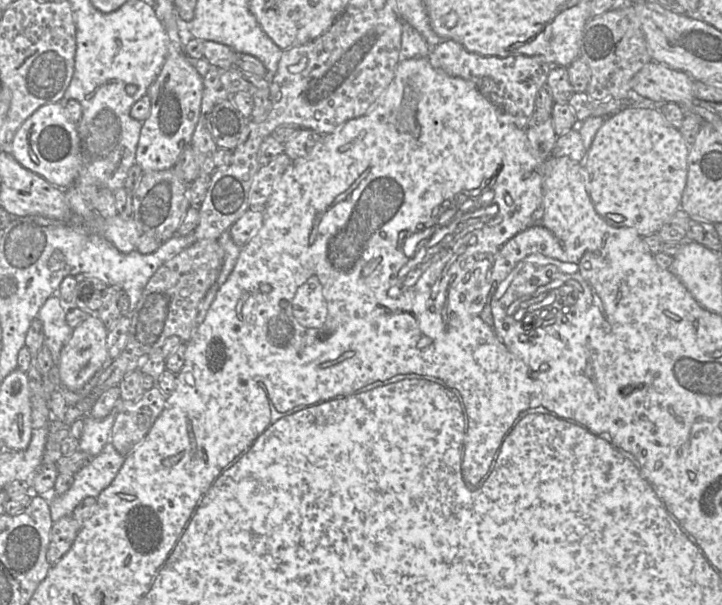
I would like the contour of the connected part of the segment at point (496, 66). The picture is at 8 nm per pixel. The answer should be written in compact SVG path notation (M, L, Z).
M443 40L440 44L436 45L435 47L431 47L428 59L434 68L444 72L445 74L453 76L453 77L459 77L459 78L472 82L485 98L487 98L490 102L492 102L494 105L499 107L502 111L504 111L518 127L523 128L523 129L526 128L530 117L532 116L532 114L535 111L536 96L537 96L539 90L544 85L547 84L547 79L548 79L550 70L552 69L552 67L559 67L558 65L551 65L542 56L510 55L507 57L498 57L498 56L480 55L478 53L474 53L474 52L467 50L462 44L460 44L454 40Z

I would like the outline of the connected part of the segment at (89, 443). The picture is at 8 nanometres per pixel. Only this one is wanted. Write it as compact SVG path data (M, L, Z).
M117 408L103 419L96 420L91 416L84 417L84 428L79 440L78 450L96 457L111 440L111 431L116 418Z

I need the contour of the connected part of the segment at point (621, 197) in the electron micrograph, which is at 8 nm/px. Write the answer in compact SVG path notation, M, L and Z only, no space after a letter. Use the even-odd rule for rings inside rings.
M625 107L622 110L614 113L604 121L600 127L596 136L592 142L590 149L588 150L586 159L584 161L585 169L588 172L588 192L592 204L596 212L610 225L618 228L627 228L635 230L641 237L658 233L664 223L678 210L681 209L681 201L687 182L687 171L688 171L688 155L690 147L685 142L680 131L671 126L663 114L658 108L634 108Z

